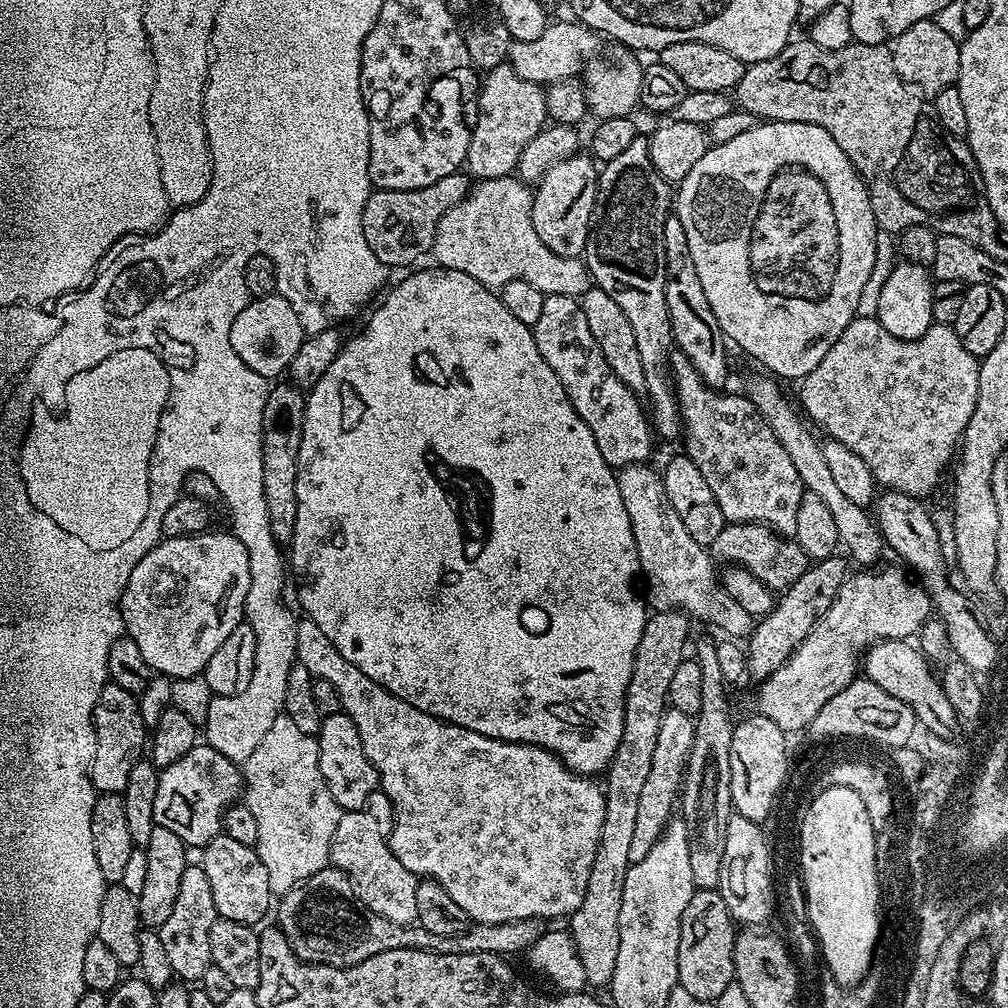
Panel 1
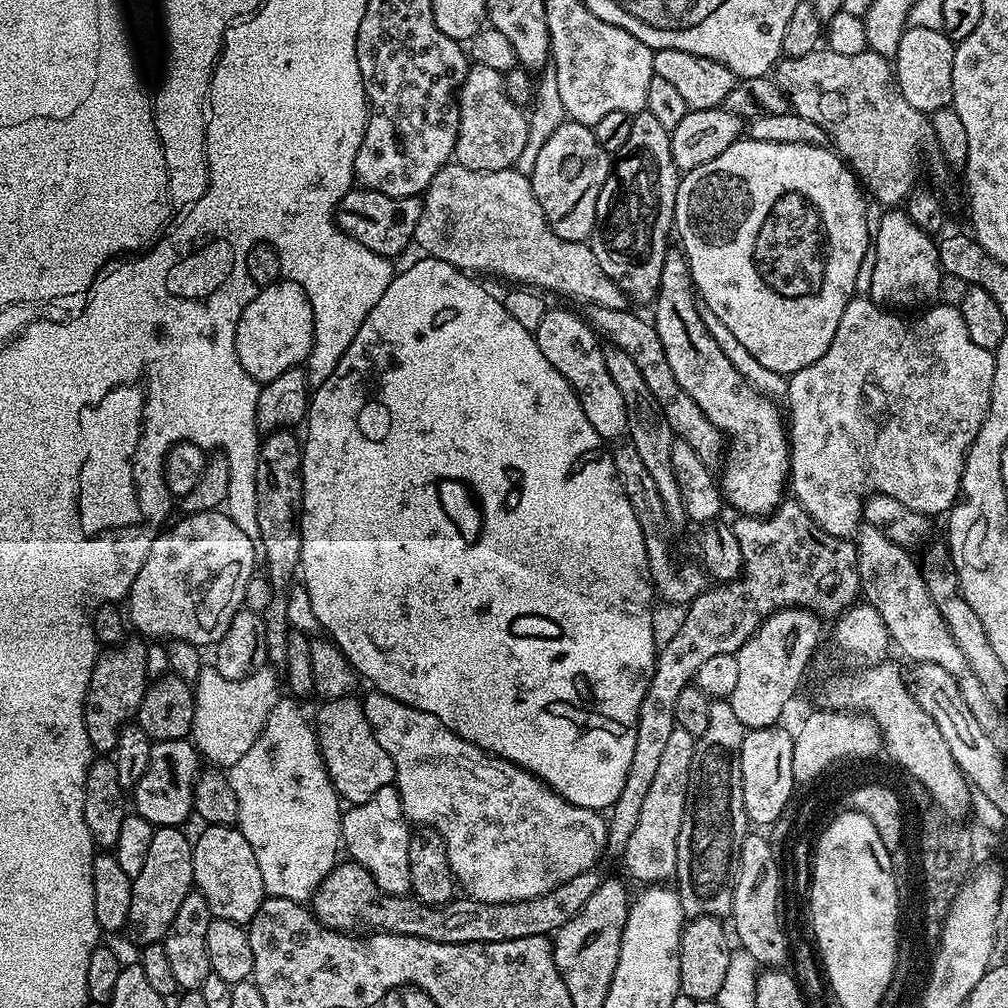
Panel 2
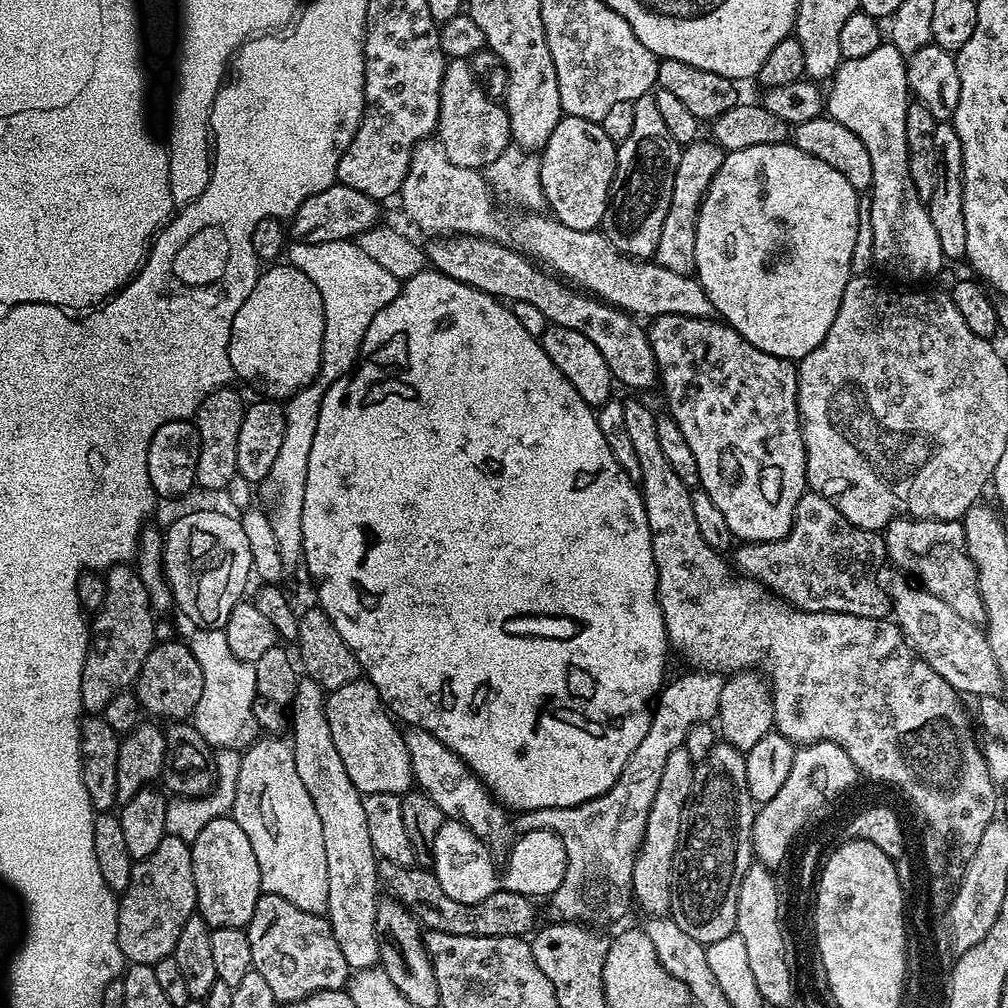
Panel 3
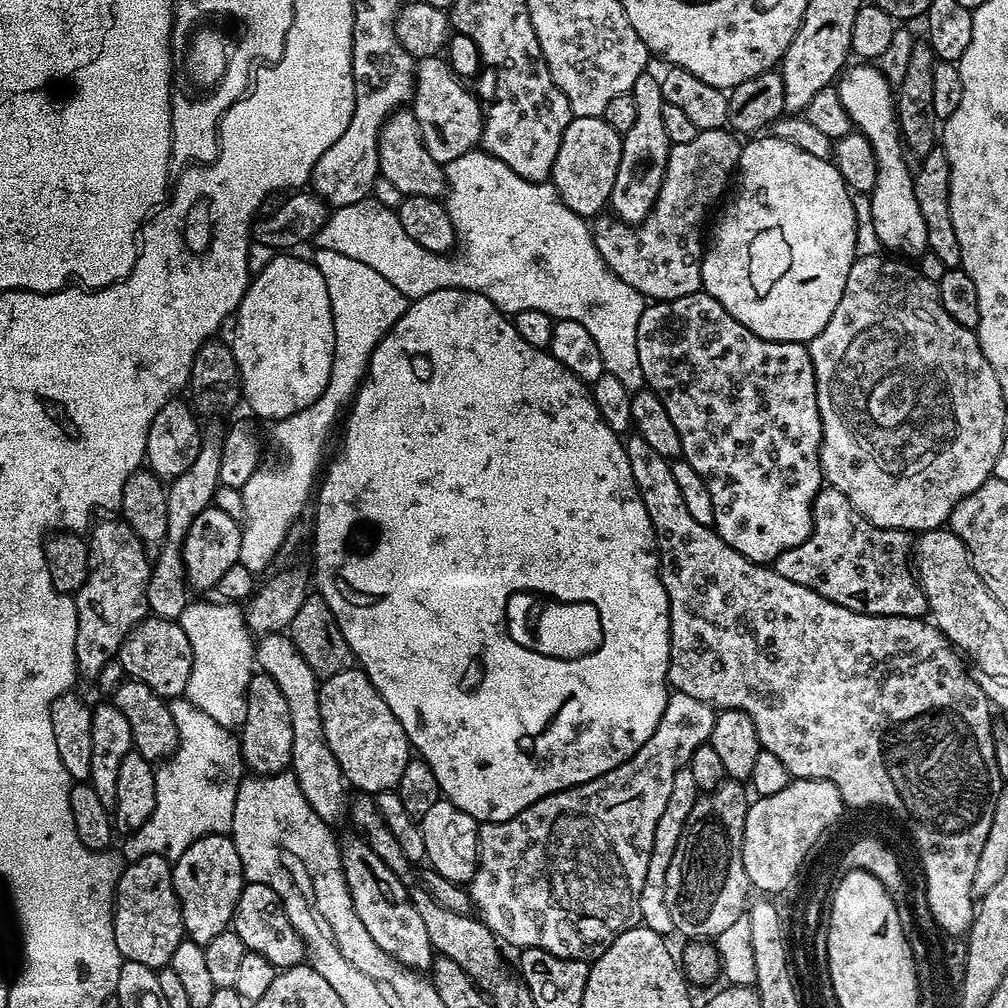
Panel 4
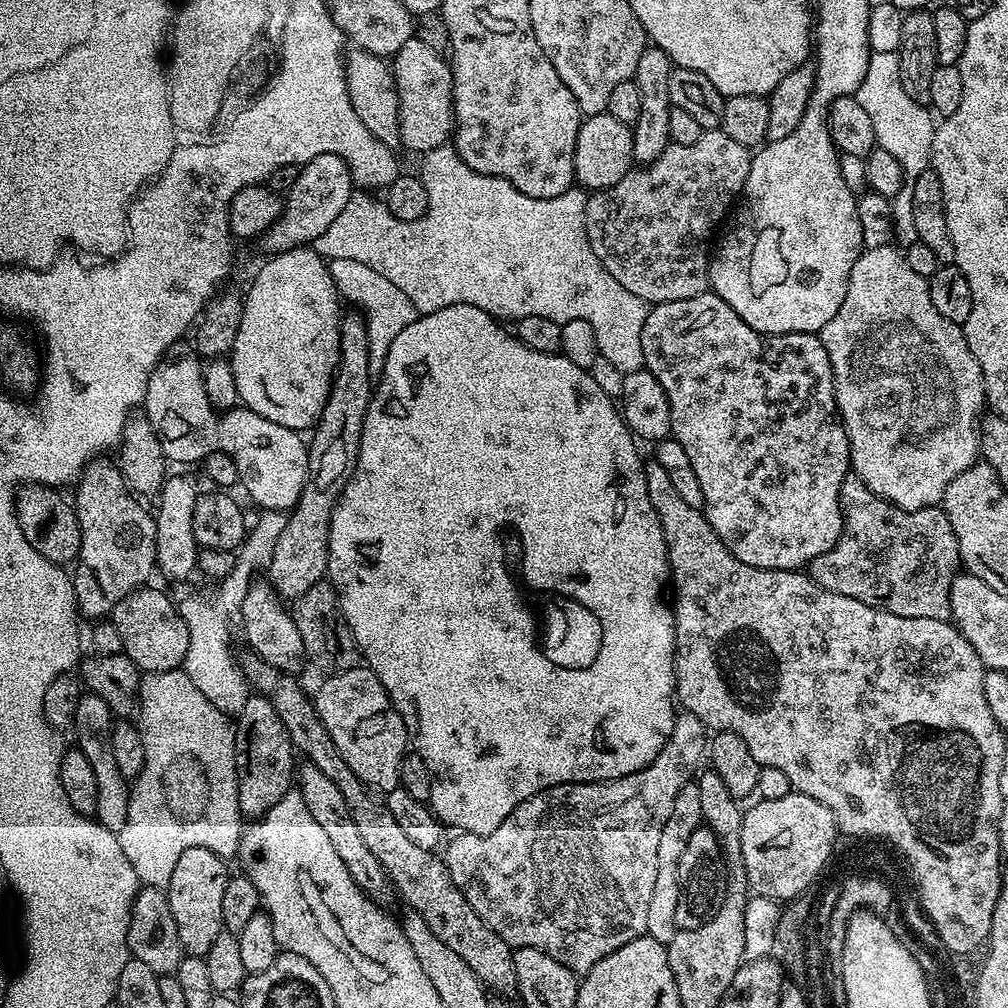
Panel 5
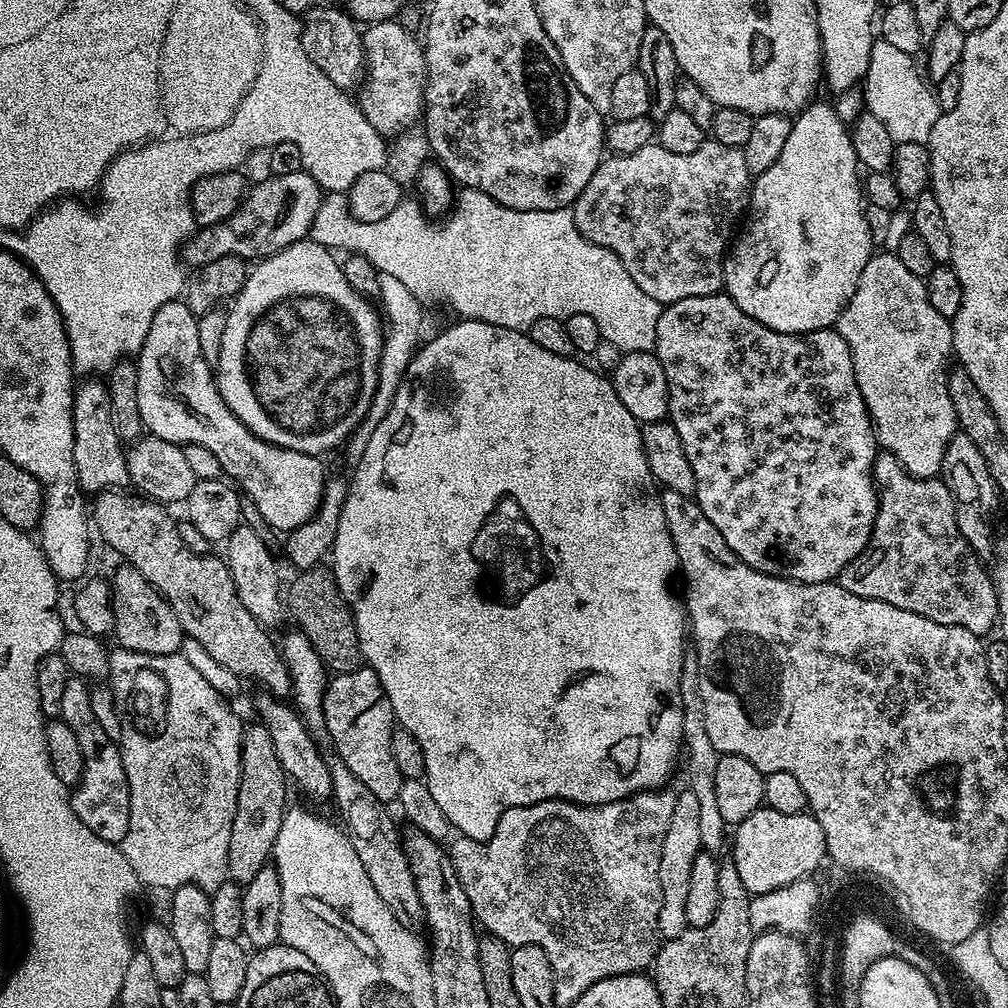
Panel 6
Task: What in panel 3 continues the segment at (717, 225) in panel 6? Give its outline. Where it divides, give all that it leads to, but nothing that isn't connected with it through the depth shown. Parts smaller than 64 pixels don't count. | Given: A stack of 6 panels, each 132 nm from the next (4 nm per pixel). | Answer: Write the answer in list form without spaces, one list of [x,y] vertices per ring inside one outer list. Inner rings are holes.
[[[697,138],[680,153],[678,170],[674,174],[672,205],[666,214],[666,222],[662,226],[662,238],[658,238],[654,257],[655,263],[666,266],[666,270],[674,270],[674,274],[691,276],[696,271],[694,234],[700,213],[700,203],[708,192],[714,174],[718,174],[718,166],[722,166],[725,155],[724,149],[708,138]]]

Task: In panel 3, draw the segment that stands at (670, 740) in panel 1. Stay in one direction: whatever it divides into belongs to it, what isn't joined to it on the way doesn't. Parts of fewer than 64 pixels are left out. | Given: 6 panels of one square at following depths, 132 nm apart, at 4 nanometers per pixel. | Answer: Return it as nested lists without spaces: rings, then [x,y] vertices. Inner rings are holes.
[[[685,748],[674,750],[666,758],[666,767],[662,770],[662,779],[658,782],[658,794],[654,794],[654,803],[650,805],[650,814],[646,818],[646,834],[642,846],[634,858],[632,875],[632,895],[637,905],[645,908],[649,917],[663,916],[674,904],[674,858],[680,848],[680,827],[684,821],[684,808],[692,793],[694,782],[694,761]]]

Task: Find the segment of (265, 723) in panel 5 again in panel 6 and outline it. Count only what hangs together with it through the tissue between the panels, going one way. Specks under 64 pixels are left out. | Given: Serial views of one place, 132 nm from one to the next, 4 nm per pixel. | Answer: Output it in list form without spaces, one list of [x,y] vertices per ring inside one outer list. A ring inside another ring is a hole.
[[[259,722],[243,729],[240,737],[240,785],[238,786],[238,806],[234,806],[234,826],[230,826],[230,850],[226,872],[237,884],[249,884],[269,861],[272,860],[272,847],[278,838],[278,830],[282,830],[282,818],[289,807],[288,788],[282,766],[278,762],[278,754],[274,754],[274,741],[270,738],[270,730]]]

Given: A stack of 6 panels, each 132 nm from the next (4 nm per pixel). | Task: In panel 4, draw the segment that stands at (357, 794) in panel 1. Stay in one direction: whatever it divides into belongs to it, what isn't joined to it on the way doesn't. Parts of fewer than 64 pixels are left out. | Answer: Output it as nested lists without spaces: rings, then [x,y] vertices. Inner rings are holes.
[[[353,666],[342,670],[342,674],[323,677],[319,681],[318,702],[325,741],[345,781],[364,794],[393,791],[408,765],[410,745],[398,718],[390,714],[390,706],[386,706],[366,673]]]

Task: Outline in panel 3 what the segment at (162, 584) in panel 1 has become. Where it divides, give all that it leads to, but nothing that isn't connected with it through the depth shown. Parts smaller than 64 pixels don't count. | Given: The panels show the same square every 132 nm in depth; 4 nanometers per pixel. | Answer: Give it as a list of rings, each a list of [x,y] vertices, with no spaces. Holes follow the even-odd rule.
[[[204,508],[201,512],[188,512],[185,516],[178,517],[166,529],[163,537],[164,576],[173,592],[173,602],[178,612],[204,628],[225,624],[230,610],[234,610],[241,603],[240,595],[248,584],[248,576],[253,575],[250,546],[246,543],[246,534],[242,531],[239,519],[235,515],[227,516],[224,512],[211,512]]]

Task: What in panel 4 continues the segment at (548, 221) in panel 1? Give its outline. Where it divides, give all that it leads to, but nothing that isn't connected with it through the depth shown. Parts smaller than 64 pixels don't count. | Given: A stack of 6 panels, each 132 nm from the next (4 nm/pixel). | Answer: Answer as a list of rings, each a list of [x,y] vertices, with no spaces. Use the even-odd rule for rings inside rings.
[[[573,116],[562,134],[562,146],[558,146],[558,158],[554,158],[550,183],[556,187],[556,193],[574,210],[574,214],[585,218],[595,218],[609,207],[614,190],[614,178],[618,178],[618,162],[622,162],[621,133],[610,126],[603,116]]]

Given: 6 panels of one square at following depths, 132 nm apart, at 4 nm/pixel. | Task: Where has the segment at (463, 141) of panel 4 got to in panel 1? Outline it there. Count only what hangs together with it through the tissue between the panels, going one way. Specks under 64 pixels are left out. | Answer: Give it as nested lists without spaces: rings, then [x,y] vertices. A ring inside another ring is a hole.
[[[507,62],[488,70],[480,86],[480,96],[476,99],[467,171],[473,177],[476,175],[477,181],[513,175],[516,163],[522,158],[522,150],[526,150],[529,142],[543,130],[547,120],[546,98],[541,85],[518,78]]]

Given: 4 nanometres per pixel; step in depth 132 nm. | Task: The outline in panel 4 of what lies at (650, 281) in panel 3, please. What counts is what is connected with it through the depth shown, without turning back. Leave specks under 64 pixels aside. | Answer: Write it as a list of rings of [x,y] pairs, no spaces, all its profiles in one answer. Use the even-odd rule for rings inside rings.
[[[405,106],[393,112],[385,120],[378,142],[380,151],[380,175],[383,183],[397,188],[401,197],[426,195],[440,198],[445,195],[446,181],[443,167],[430,158],[430,150],[422,142],[422,130],[418,130],[418,118],[411,107]]]

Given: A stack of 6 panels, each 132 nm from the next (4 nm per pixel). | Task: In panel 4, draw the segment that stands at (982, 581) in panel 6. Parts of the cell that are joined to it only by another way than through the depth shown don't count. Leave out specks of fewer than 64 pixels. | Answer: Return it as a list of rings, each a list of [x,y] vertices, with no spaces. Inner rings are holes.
[[[821,487],[812,503],[812,533],[798,546],[786,550],[774,561],[774,567],[782,578],[790,578],[790,582],[798,582],[798,586],[806,586],[806,590],[814,590],[822,594],[830,602],[838,602],[838,606],[846,606],[846,610],[865,612],[871,616],[914,616],[923,617],[926,612],[924,591],[921,590],[914,575],[910,557],[914,552],[914,540],[901,528],[876,528],[854,506],[850,506],[850,498],[842,494],[842,490]]]

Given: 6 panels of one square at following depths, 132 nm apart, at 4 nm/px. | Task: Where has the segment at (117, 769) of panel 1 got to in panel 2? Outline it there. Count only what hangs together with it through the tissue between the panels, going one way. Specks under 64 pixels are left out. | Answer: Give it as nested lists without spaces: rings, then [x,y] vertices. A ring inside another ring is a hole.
[[[125,639],[123,643],[107,649],[97,659],[90,674],[90,686],[84,699],[84,721],[86,734],[93,749],[100,754],[112,754],[116,748],[120,731],[135,717],[148,689],[150,677],[146,668],[146,644],[143,639]]]

